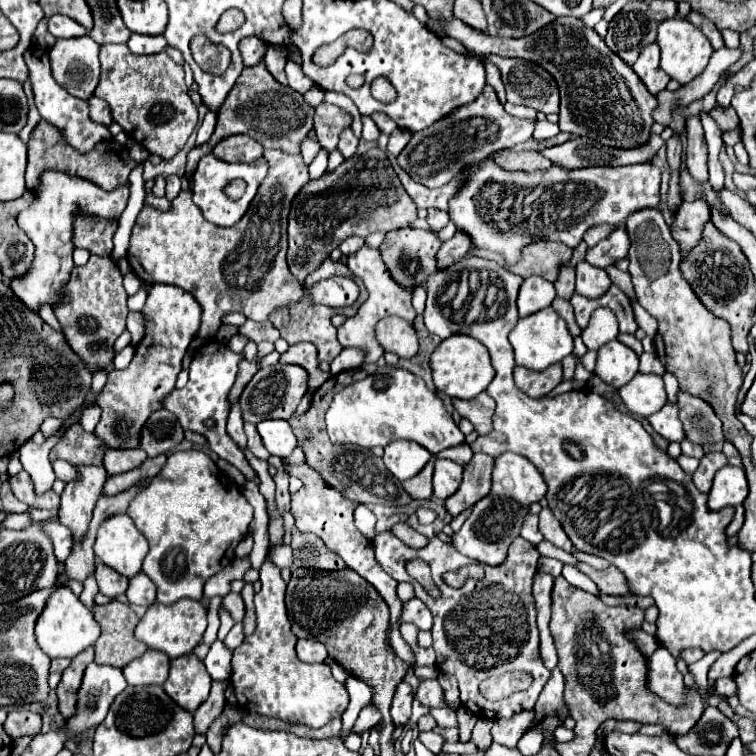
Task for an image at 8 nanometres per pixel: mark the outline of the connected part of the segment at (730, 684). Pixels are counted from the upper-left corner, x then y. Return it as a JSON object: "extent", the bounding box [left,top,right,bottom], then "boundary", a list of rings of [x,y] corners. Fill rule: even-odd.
{"extent":[715,677,735,697],"boundary":[[[731,677],[719,679],[719,681],[715,681],[715,691],[717,691],[719,695],[731,697],[731,695],[735,695],[735,681],[733,681]]]}

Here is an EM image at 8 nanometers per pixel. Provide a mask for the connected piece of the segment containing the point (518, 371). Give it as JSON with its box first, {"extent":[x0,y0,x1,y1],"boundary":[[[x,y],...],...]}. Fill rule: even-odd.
{"extent":[513,363,563,397],"boundary":[[[555,363],[541,373],[535,373],[525,367],[515,367],[513,377],[515,385],[529,397],[545,397],[553,387],[557,387],[563,381],[561,363]]]}

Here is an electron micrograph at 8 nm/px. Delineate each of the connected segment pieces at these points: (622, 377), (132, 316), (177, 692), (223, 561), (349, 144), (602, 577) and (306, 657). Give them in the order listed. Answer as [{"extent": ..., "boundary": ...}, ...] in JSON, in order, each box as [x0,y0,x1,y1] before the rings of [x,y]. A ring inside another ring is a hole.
[{"extent":[595,339,639,389],"boundary":[[[617,339],[609,341],[597,351],[595,375],[599,375],[601,381],[617,389],[623,387],[627,381],[631,381],[637,369],[639,369],[639,357]]]},{"extent":[126,313,147,347],"boundary":[[[129,313],[126,319],[126,329],[131,333],[131,345],[137,347],[137,343],[145,337],[147,331],[147,319],[143,313]]]},{"extent":[163,653,211,713],"boundary":[[[189,653],[171,661],[169,677],[163,683],[163,689],[179,707],[193,713],[209,697],[211,677],[203,661]]]},{"extent":[127,451,253,605],"boundary":[[[179,451],[169,455],[165,467],[151,483],[131,501],[127,515],[149,541],[149,553],[143,561],[143,573],[157,585],[157,601],[171,605],[179,599],[201,599],[203,585],[235,559],[235,547],[247,535],[253,519],[253,507],[247,503],[239,487],[203,453]]]},{"extent":[339,129,359,159],"boundary":[[[349,129],[349,131],[343,131],[343,135],[339,137],[339,151],[343,153],[343,157],[345,159],[349,159],[351,155],[355,155],[355,149],[357,149],[357,143],[359,143],[359,139],[353,135],[353,131]]]},{"extent":[579,563,631,595],"boundary":[[[579,563],[579,569],[589,575],[597,587],[607,593],[607,595],[629,595],[631,593],[631,587],[627,583],[627,579],[621,575],[621,571],[617,567],[607,567],[605,571],[595,571],[593,567],[585,565],[585,563]]]},{"extent":[297,639,327,663],"boundary":[[[299,639],[297,641],[297,657],[305,663],[325,663],[327,649],[323,643],[313,639]]]}]

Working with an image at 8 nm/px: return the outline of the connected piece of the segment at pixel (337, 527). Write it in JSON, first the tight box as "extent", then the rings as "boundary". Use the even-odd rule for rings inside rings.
{"extent":[287,447,415,669],"boundary":[[[297,447],[297,449],[293,451],[293,455],[287,459],[287,463],[291,463],[291,465],[287,467],[289,475],[295,475],[295,477],[299,477],[299,479],[303,481],[303,487],[301,487],[297,493],[293,493],[293,499],[291,499],[291,513],[293,513],[293,517],[295,517],[295,527],[297,527],[299,531],[311,531],[311,533],[315,533],[315,535],[327,545],[327,549],[331,549],[333,553],[337,553],[337,555],[345,561],[347,567],[351,567],[353,571],[357,571],[363,579],[367,579],[367,581],[379,591],[379,595],[385,599],[385,603],[389,605],[389,611],[391,611],[391,625],[393,625],[393,631],[391,631],[391,647],[393,647],[393,651],[397,653],[399,659],[403,659],[405,663],[411,665],[411,669],[415,669],[415,655],[413,655],[411,647],[407,647],[407,643],[401,639],[399,627],[397,627],[397,619],[399,619],[399,615],[401,615],[401,599],[399,599],[397,593],[395,593],[397,581],[391,579],[391,577],[379,567],[379,563],[377,563],[377,559],[375,559],[375,553],[373,553],[373,547],[371,547],[371,541],[365,539],[365,537],[357,531],[357,527],[355,527],[355,523],[353,523],[353,513],[355,513],[355,507],[357,507],[359,503],[347,499],[347,497],[345,497],[341,491],[337,491],[335,487],[329,487],[327,481],[321,477],[321,473],[319,473],[319,471],[313,471],[313,469],[311,469],[307,463],[303,463],[303,461],[305,461],[305,453],[301,447]]]}

